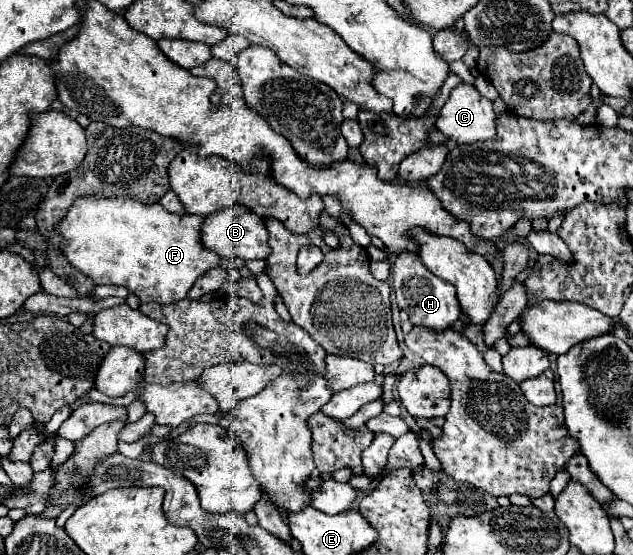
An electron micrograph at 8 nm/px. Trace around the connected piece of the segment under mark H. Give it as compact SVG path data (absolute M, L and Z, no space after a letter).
M403 253L395 259L393 263L393 289L397 293L397 305L407 311L409 321L415 327L425 327L429 331L447 331L451 329L461 315L457 297L455 297L455 287L439 277L435 277L419 259L415 253Z

